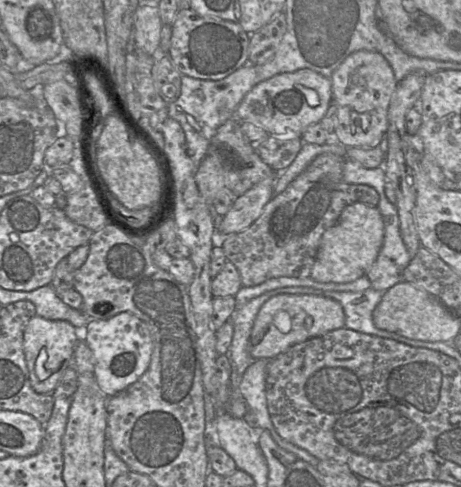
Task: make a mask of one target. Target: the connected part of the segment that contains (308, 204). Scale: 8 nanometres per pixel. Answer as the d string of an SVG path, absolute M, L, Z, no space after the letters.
M333 153L320 154L283 192L273 196L253 224L227 236L221 248L237 268L242 287L279 277L309 277L321 238L335 225L343 209L354 203L377 206L380 198L374 188L343 181L344 161L345 157Z

